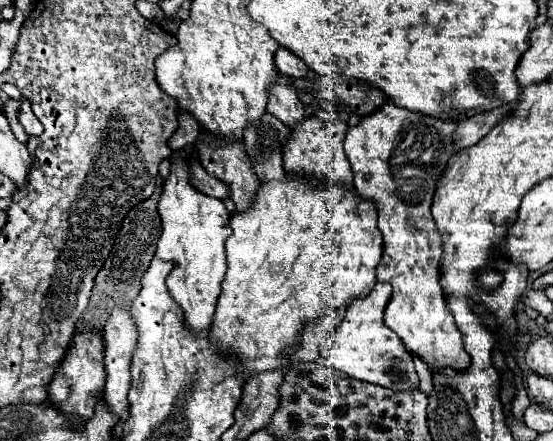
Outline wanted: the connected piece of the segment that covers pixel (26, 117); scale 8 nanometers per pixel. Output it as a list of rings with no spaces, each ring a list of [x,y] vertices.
[[[22,101],[22,105],[20,105],[20,123],[28,131],[28,135],[40,135],[42,133],[42,123],[32,113],[28,101]]]

